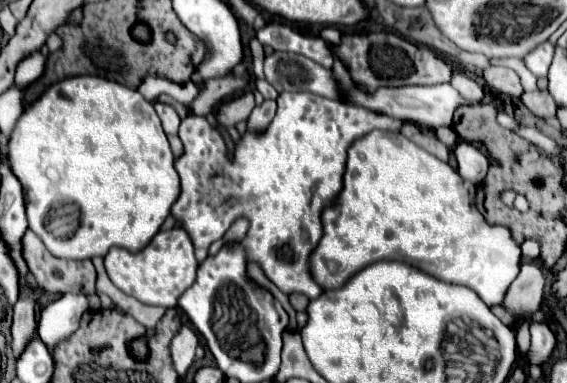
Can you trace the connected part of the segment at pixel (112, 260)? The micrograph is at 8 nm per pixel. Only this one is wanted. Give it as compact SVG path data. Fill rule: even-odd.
M175 226L167 232L157 232L153 240L141 250L141 252L129 252L123 248L111 248L105 256L105 270L111 278L111 282L123 290L125 294L137 298L145 304L175 308L177 298L193 284L195 272L197 272L197 260L193 256L193 244L189 234Z

